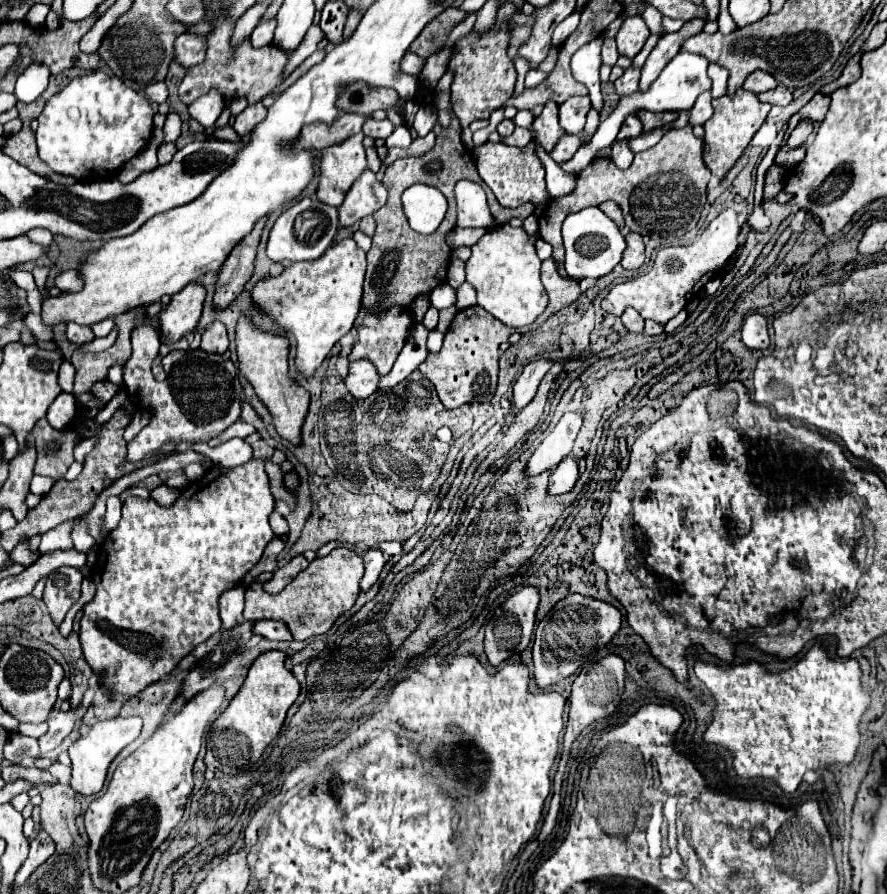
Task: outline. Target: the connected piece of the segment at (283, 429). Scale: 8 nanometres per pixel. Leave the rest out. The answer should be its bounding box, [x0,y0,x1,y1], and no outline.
[235,318,309,444]

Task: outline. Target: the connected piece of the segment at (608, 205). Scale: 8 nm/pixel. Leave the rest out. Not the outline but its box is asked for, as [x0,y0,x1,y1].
[599,202,625,228]

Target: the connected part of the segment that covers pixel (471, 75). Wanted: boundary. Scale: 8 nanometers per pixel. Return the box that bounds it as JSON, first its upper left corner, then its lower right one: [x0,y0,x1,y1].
[447,2,519,128]

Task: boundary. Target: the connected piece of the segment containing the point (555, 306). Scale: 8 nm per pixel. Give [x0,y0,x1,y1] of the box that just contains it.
[531,258,581,330]

